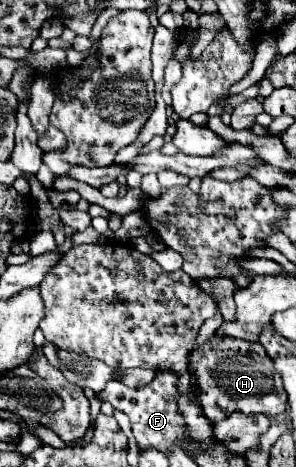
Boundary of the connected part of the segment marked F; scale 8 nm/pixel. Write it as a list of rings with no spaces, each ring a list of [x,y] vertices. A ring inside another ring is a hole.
[[[156,373],[154,381],[142,389],[128,389],[120,381],[110,381],[98,397],[102,401],[108,401],[114,409],[124,411],[132,421],[132,433],[140,447],[156,447],[158,451],[168,451],[170,445],[182,445],[182,415],[178,413],[178,391],[176,391],[176,373]]]

